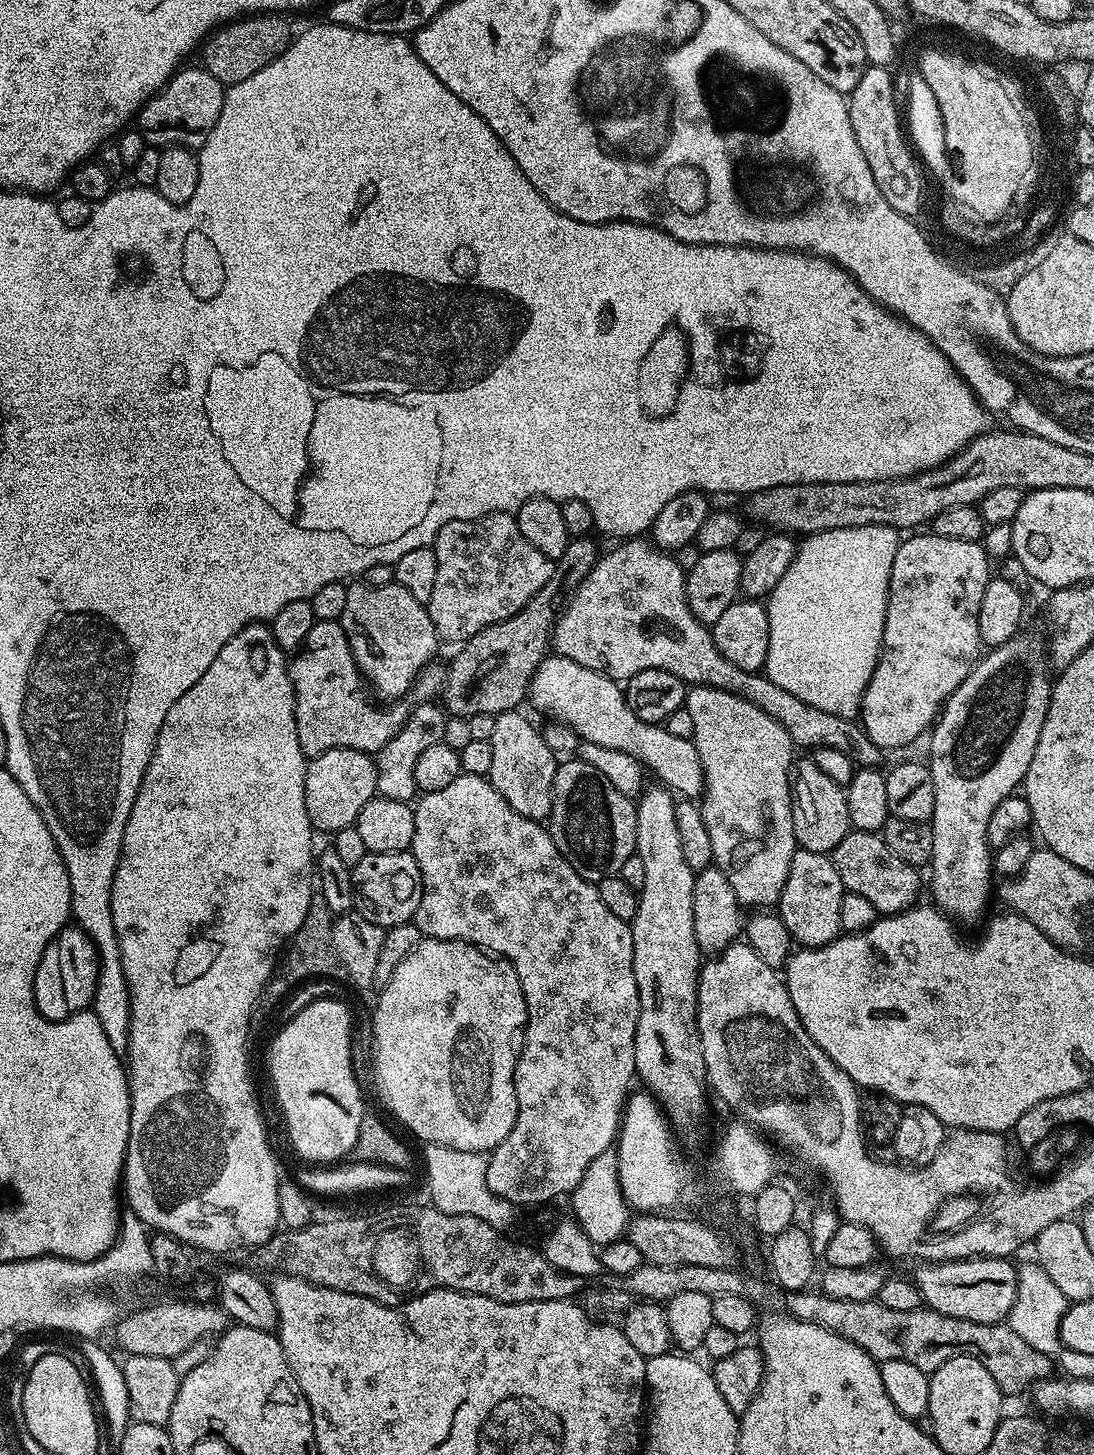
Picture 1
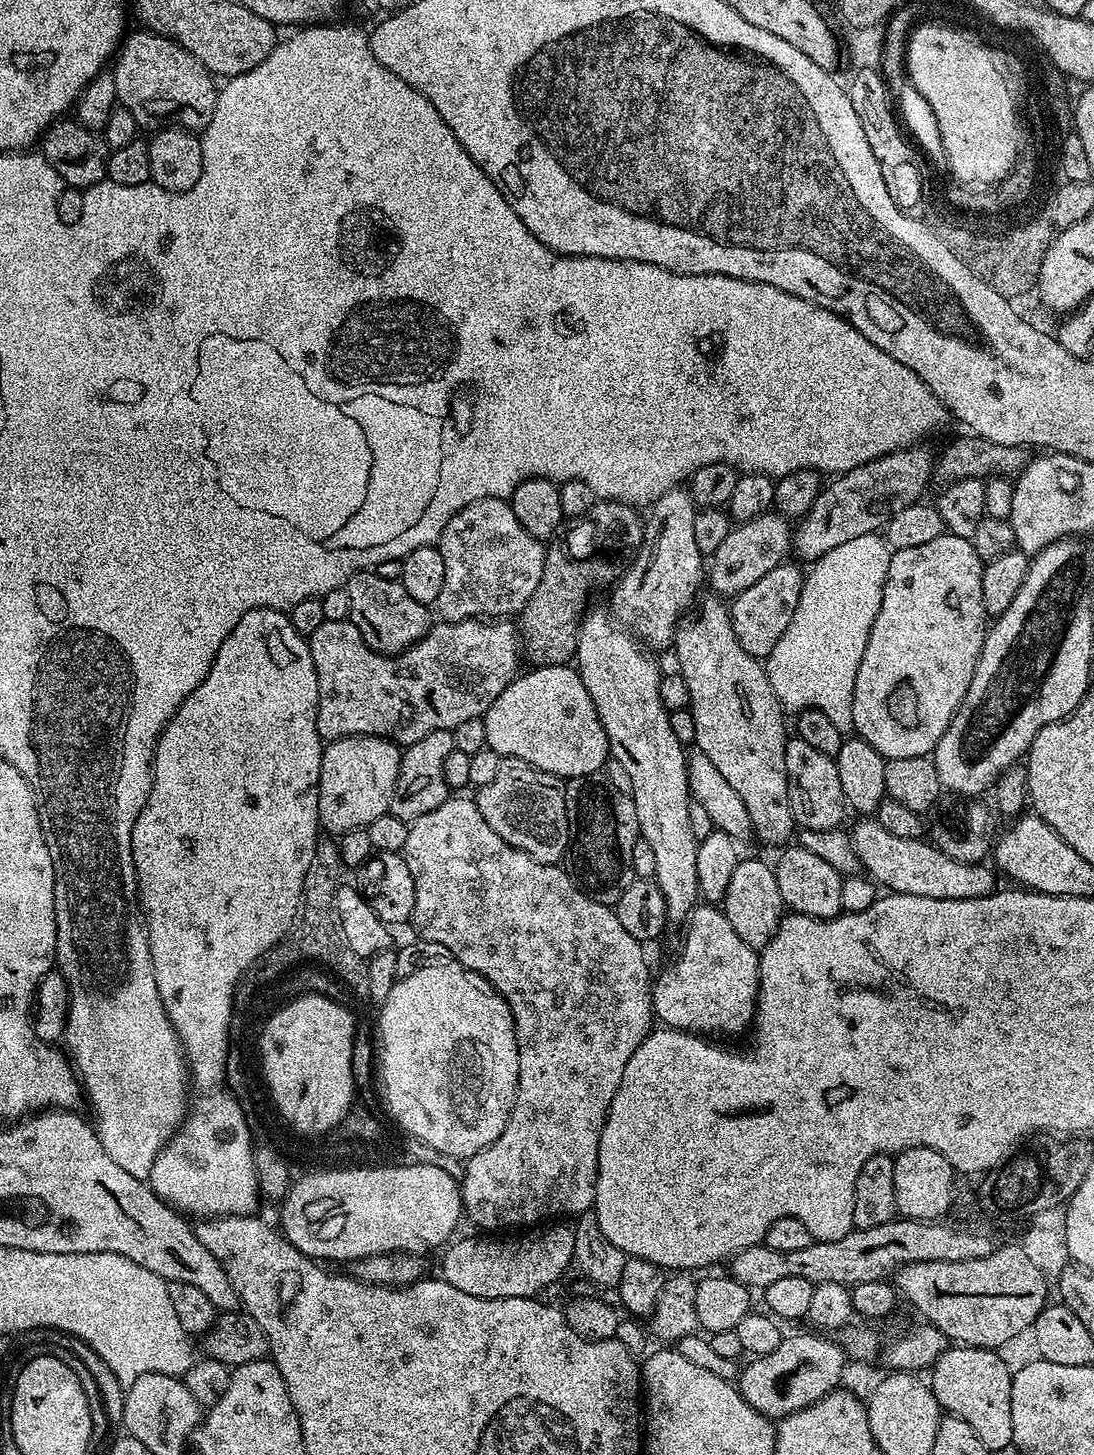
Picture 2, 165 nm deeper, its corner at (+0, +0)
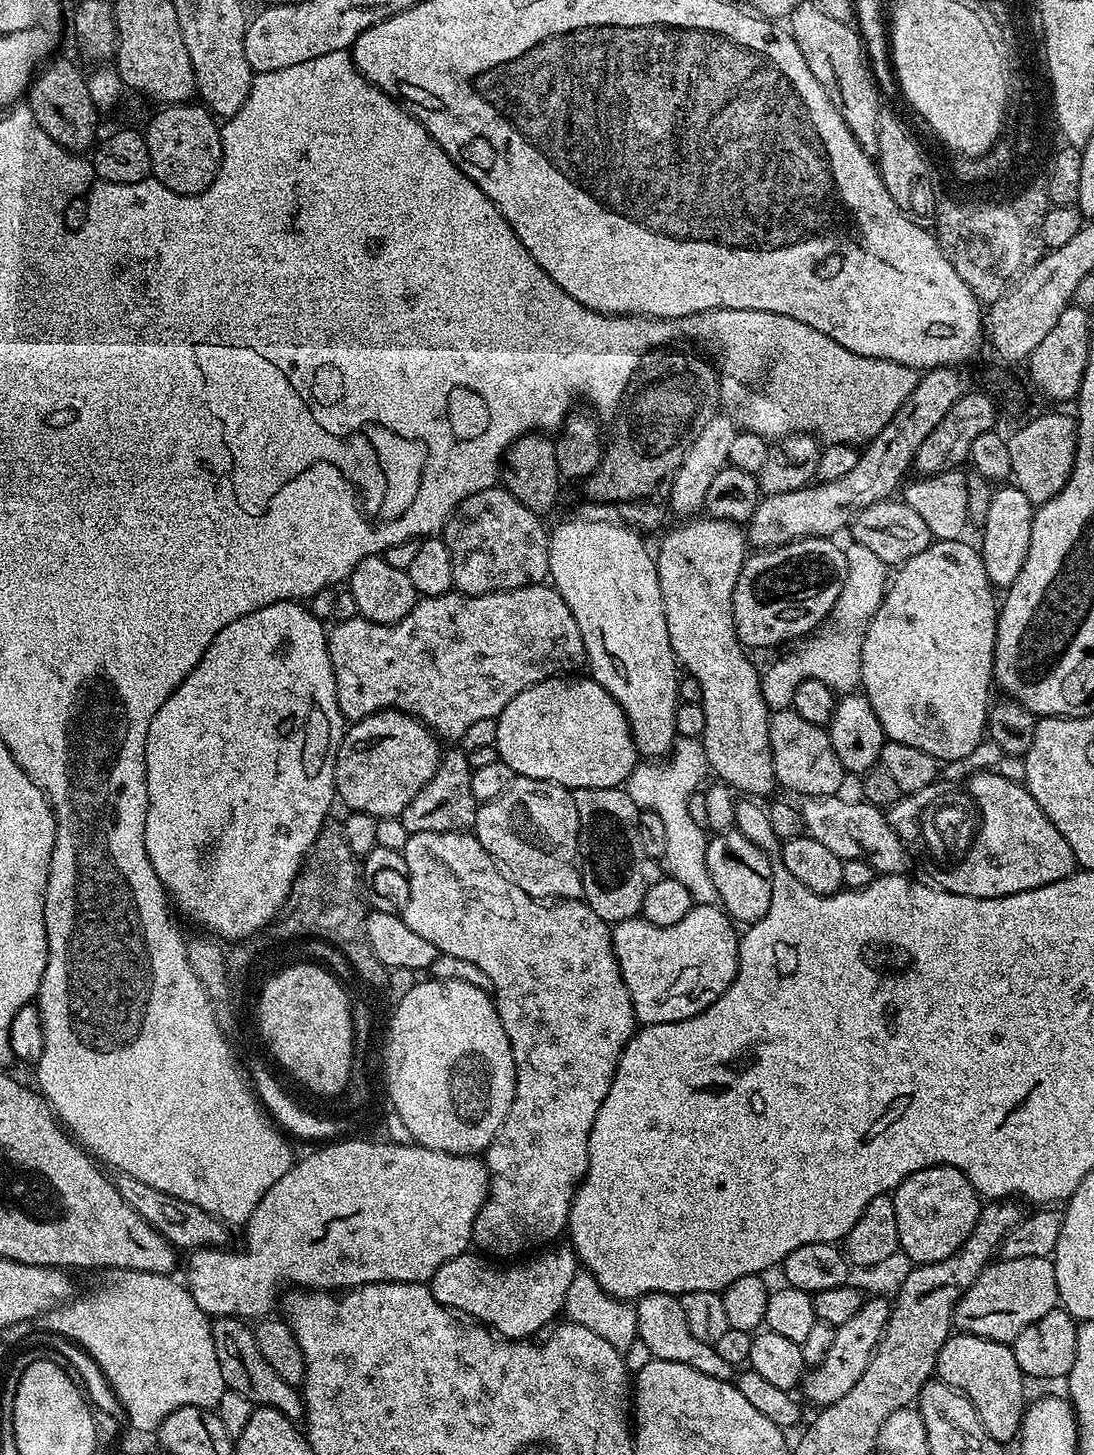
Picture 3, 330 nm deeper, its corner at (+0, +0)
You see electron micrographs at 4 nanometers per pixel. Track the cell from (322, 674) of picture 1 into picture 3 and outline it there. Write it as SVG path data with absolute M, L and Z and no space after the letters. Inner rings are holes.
M519 588L514 592L516 596L508 596L508 604L504 604L504 600L479 600L477 596L466 596L455 590L445 596L425 596L417 599L414 610L397 624L375 624L363 618L339 621L336 629L328 632L328 653L336 679L338 706L345 721L355 722L385 710L408 712L423 720L441 741L459 742L474 722L482 718L495 720L500 715L496 692L504 692L504 688L496 688L496 672L492 672L492 668L496 668L496 652L504 656L508 644L520 644L520 640L524 640L520 632L516 632L516 636L496 632L496 624L504 628L504 624L512 624L512 620L516 620L516 624L528 620L528 608L516 604L516 600L524 600L528 592L521 592Z

